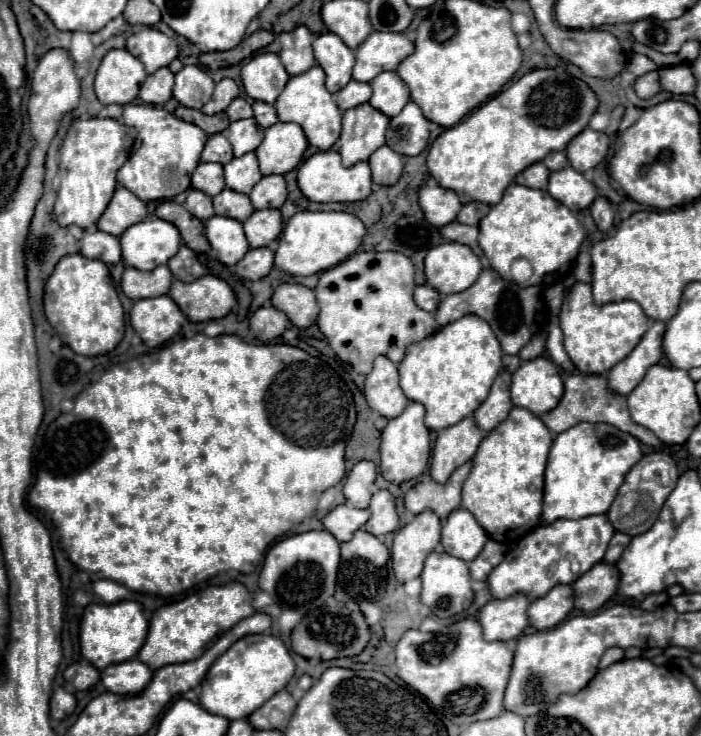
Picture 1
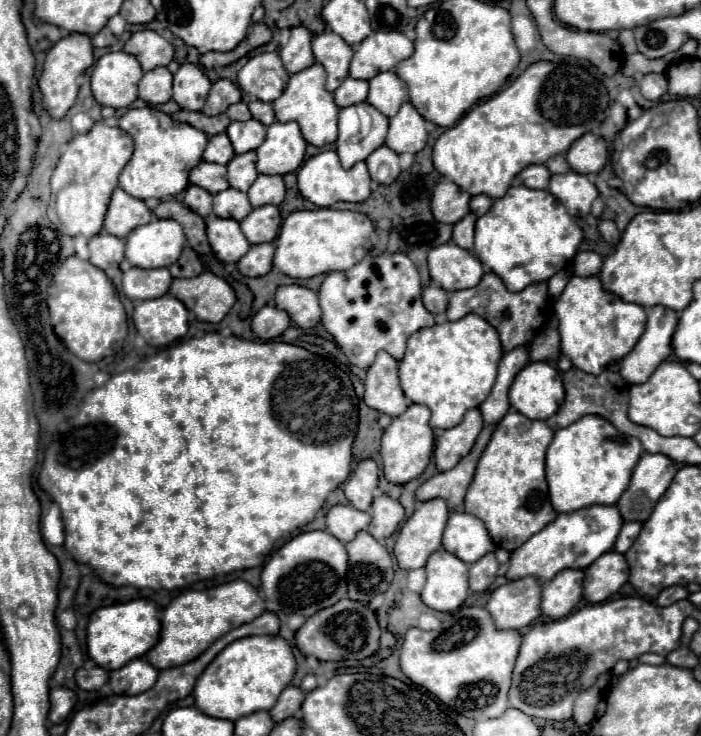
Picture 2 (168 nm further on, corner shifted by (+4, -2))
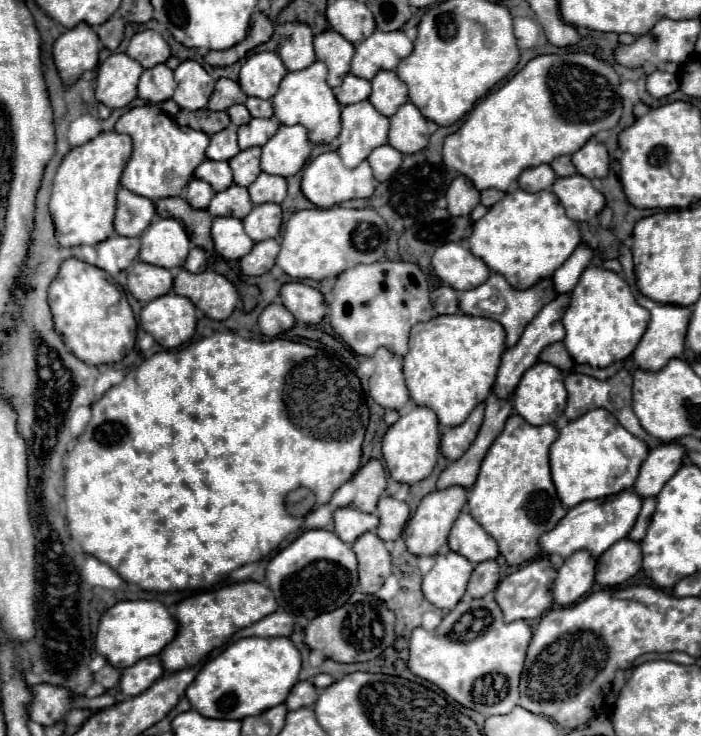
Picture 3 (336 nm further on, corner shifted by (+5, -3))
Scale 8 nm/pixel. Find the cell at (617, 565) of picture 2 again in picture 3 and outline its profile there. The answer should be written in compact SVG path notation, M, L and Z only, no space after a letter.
M620 539L608 551L598 557L596 563L596 583L600 587L618 587L636 575L642 567L642 551L638 543L630 539Z

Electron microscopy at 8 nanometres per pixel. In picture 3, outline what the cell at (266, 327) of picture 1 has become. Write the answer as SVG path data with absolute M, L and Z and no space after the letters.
M280 303L268 305L268 307L260 313L260 317L258 317L260 333L266 335L266 337L276 337L276 335L288 331L292 325L294 325L292 313L290 313L284 305L280 305Z

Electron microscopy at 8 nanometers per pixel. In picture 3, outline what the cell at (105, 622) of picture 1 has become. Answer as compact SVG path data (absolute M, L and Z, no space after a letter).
M120 601L100 617L96 651L106 657L112 667L126 669L144 657L158 655L170 637L174 637L174 617L160 601Z

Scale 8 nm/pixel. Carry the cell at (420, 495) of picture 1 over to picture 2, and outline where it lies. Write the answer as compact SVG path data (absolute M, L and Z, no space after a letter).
M485 426L475 442L475 446L471 448L471 452L455 468L451 468L447 472L439 472L433 478L429 478L425 484L421 484L417 490L417 500L445 498L451 510L457 508L467 494L467 488L473 480L479 456L485 450L493 430L495 430L495 426Z

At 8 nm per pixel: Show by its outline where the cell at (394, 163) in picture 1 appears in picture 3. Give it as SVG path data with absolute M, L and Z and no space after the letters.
M382 145L376 147L370 155L368 155L368 163L374 171L374 177L378 181L386 181L392 177L392 173L400 167L402 163L402 153L398 153L394 147L390 145Z

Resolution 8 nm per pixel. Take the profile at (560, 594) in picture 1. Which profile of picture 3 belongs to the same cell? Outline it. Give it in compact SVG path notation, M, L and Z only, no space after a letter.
M578 551L562 563L552 585L554 603L558 607L568 607L590 591L594 585L594 565L596 559L586 551Z

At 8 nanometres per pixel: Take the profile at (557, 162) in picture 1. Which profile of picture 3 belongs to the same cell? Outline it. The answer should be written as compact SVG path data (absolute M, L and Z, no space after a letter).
M568 155L554 159L554 161L550 163L550 167L554 169L554 173L556 173L558 177L570 177L570 175L576 173L576 169L574 169L574 165L572 165L572 161L570 161Z

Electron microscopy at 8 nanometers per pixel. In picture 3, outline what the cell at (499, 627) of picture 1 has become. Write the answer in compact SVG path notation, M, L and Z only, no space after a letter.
M536 559L530 565L526 565L524 569L502 579L494 591L494 597L504 613L504 621L512 623L518 619L530 621L530 619L542 617L544 611L548 611L552 605L552 591L550 589L552 589L554 577L556 577L556 569L552 567L552 563L548 559Z

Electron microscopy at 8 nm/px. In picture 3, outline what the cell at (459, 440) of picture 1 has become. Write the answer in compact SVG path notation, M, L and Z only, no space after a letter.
M480 403L470 415L468 419L458 425L458 427L452 427L448 429L444 435L442 435L442 441L440 441L440 451L446 459L450 461L456 461L458 457L462 457L462 453L466 453L466 449L472 445L474 437L478 435L478 429L482 425L482 417L484 417L484 403Z

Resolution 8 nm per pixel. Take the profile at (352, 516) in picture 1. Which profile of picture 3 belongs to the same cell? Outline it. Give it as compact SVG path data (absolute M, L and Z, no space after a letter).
M342 507L334 513L334 533L344 541L352 543L362 533L374 531L378 527L378 517L372 513L362 513L354 507Z

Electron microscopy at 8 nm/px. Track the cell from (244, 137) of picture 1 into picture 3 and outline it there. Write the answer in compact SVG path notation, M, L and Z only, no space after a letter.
M252 119L250 123L236 127L240 149L262 147L276 133L278 125L280 123L272 121L272 119Z

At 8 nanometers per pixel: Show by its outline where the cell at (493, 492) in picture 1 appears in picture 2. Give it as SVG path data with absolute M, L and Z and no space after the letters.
M509 412L499 420L479 458L475 478L465 496L465 512L481 518L493 542L503 550L517 550L557 516L545 480L545 452L551 440L553 430L547 422L529 420L519 412Z

